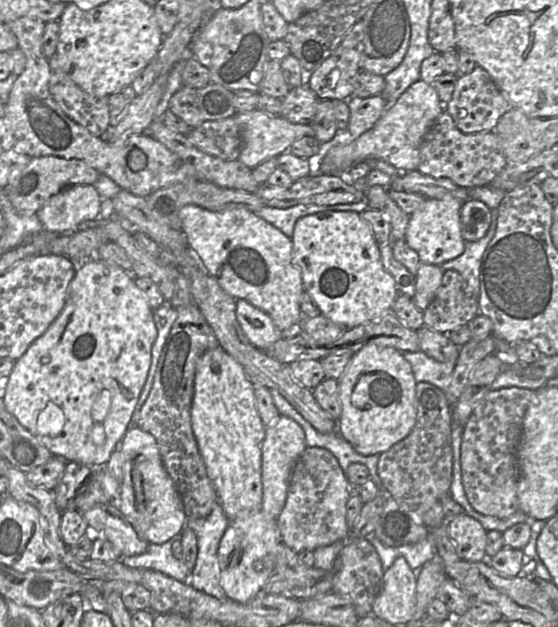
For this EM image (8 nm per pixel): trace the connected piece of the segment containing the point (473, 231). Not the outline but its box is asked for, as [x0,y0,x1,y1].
[460,199,491,241]

